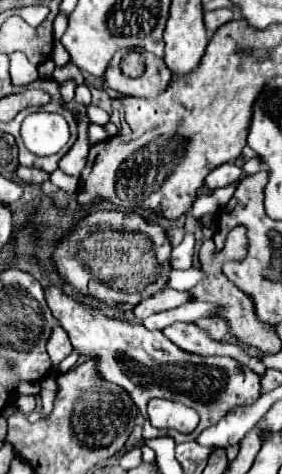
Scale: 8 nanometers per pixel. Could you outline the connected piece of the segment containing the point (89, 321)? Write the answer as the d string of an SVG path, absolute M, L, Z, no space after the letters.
M58 287L46 289L46 301L54 311L54 317L70 335L74 351L94 359L98 375L122 387L136 403L140 413L146 417L144 439L158 437L158 429L150 425L146 415L146 405L154 397L186 403L188 407L194 407L200 415L196 435L176 433L178 437L182 437L176 439L176 443L194 441L206 427L218 423L234 407L250 405L260 397L260 375L256 375L248 367L240 367L230 357L202 357L182 351L170 339L166 339L162 331L148 331L142 323L128 321L124 317L108 317L102 311L82 305L80 301L64 295Z

